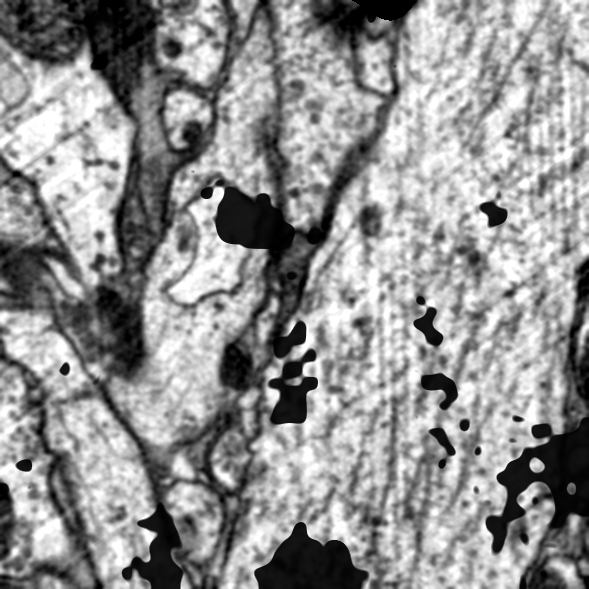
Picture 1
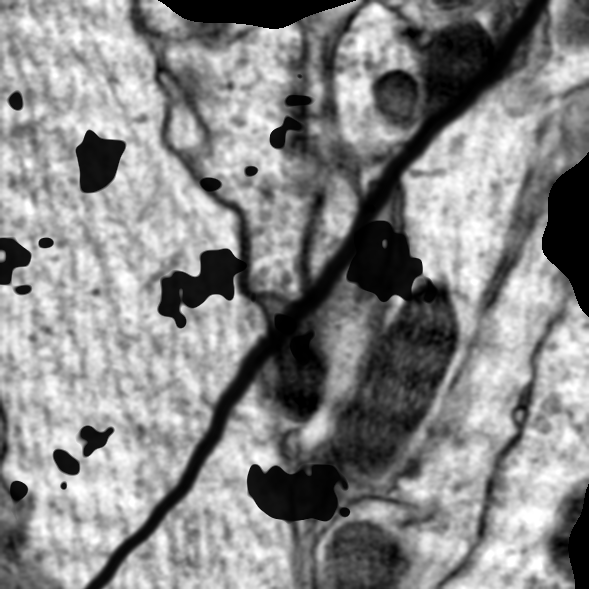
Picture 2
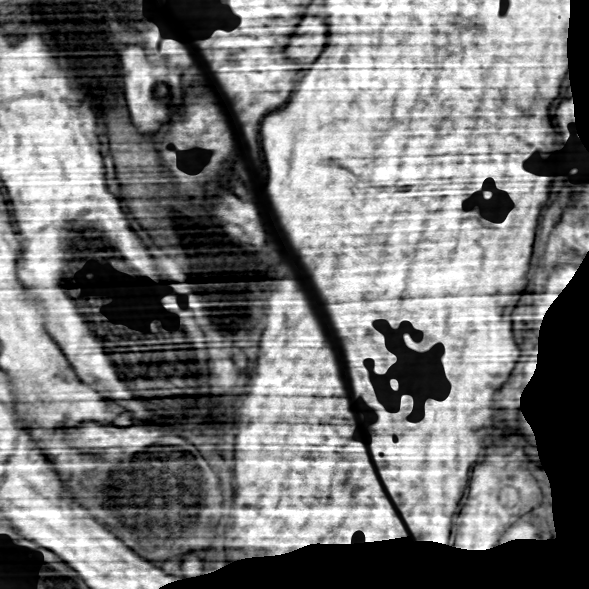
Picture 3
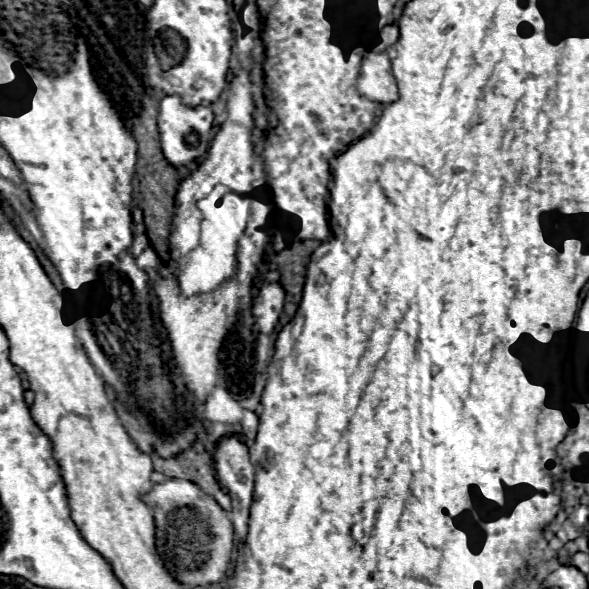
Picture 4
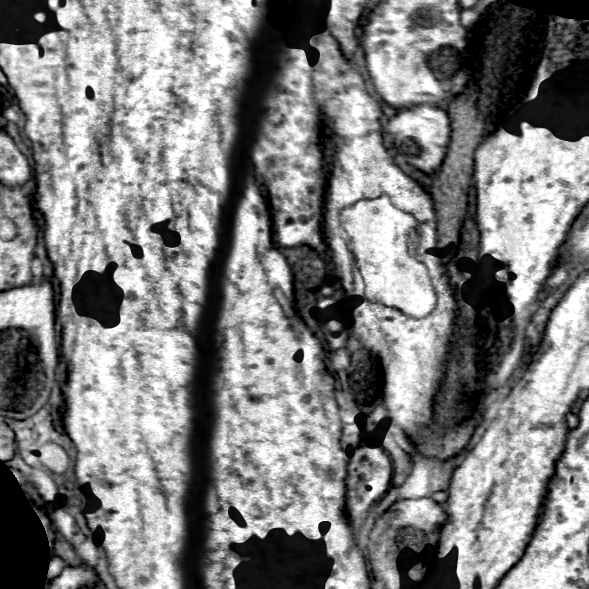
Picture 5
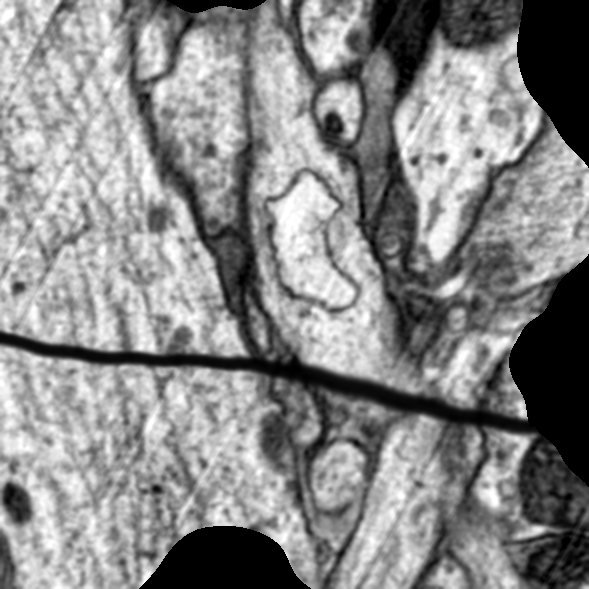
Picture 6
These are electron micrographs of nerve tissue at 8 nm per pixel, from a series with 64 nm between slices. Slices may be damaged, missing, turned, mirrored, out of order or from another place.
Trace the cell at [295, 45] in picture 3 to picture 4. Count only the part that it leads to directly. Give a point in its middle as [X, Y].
[375, 82]

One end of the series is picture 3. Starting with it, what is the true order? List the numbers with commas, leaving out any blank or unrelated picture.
3, 2, 4, 5, 1, 6

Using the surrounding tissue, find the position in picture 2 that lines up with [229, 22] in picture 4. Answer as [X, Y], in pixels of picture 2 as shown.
[333, 67]

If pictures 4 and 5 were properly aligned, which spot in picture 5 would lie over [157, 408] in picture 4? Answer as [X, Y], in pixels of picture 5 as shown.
[445, 425]

